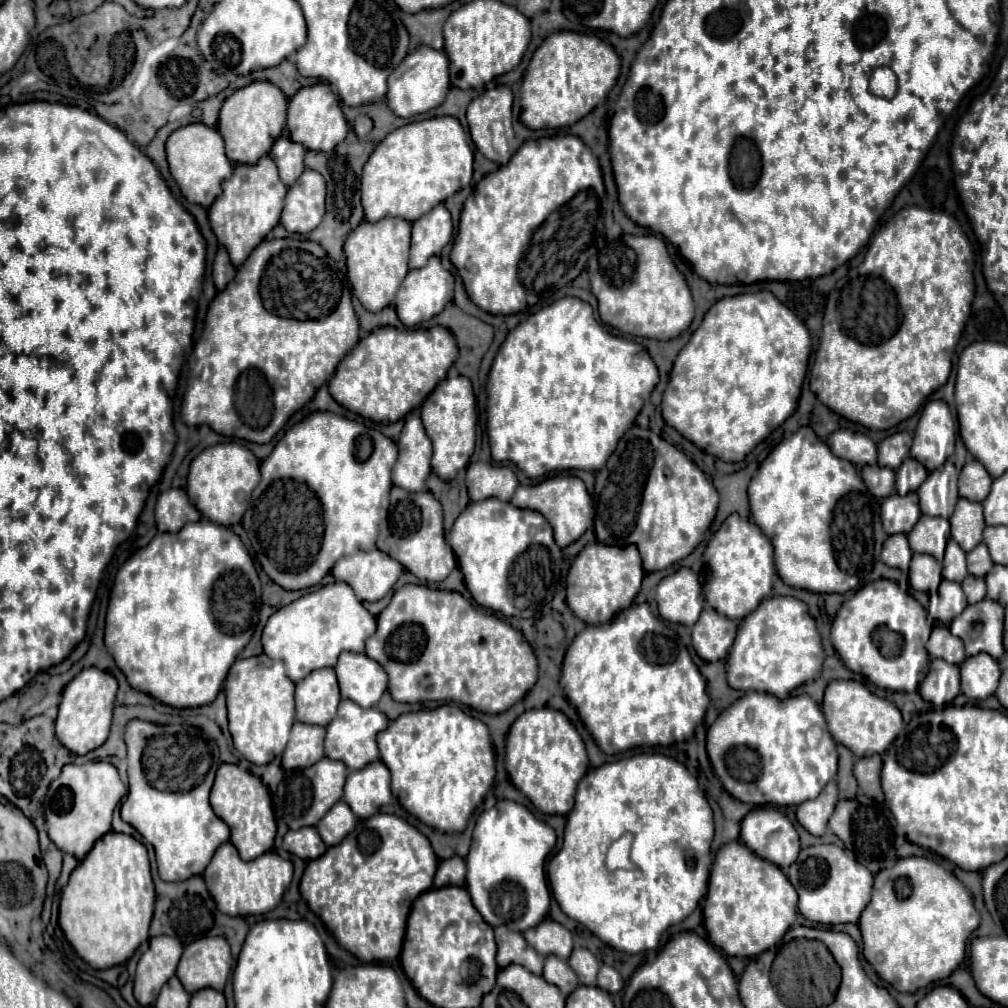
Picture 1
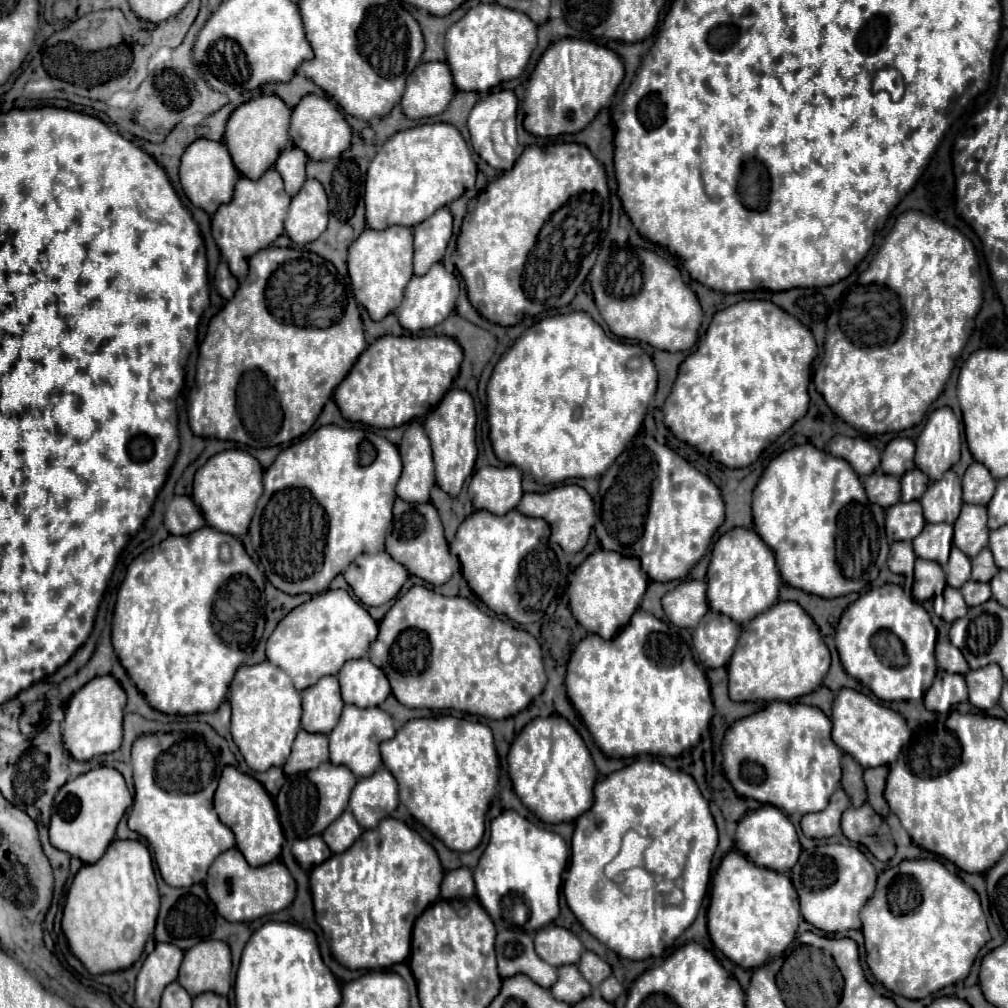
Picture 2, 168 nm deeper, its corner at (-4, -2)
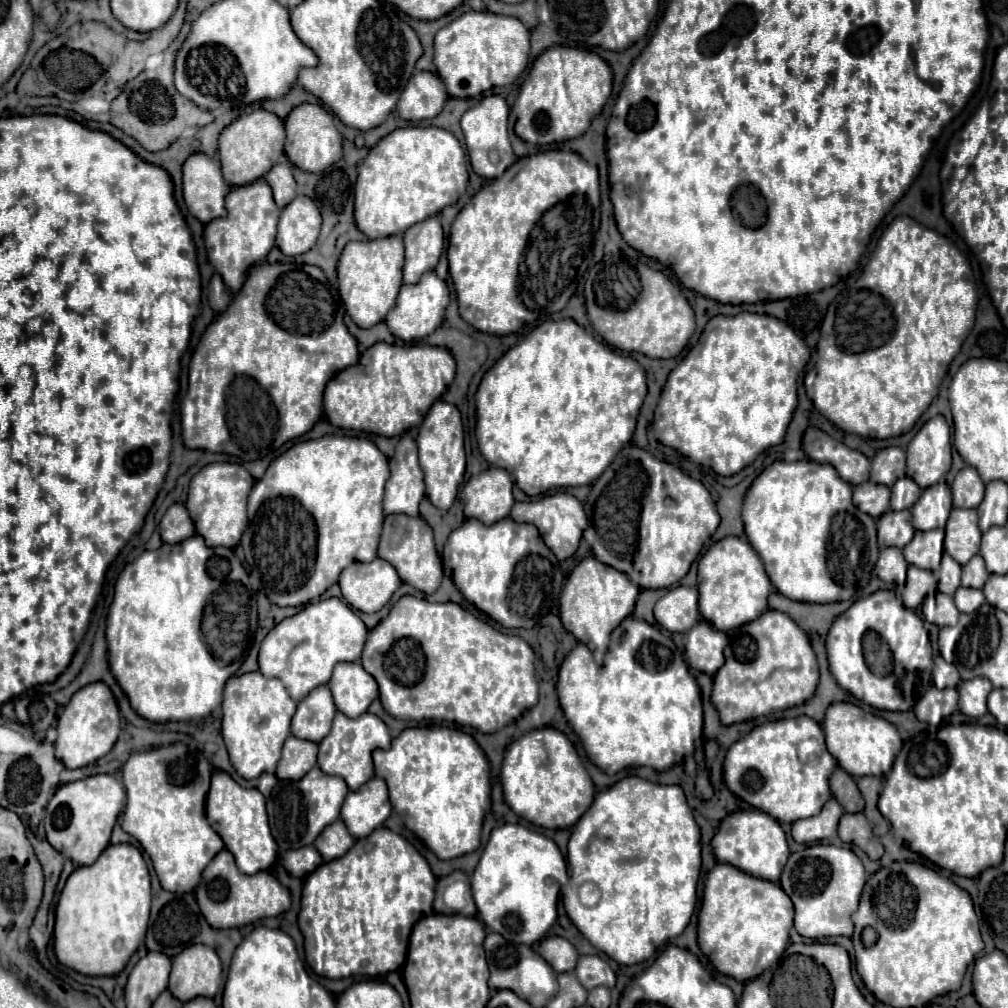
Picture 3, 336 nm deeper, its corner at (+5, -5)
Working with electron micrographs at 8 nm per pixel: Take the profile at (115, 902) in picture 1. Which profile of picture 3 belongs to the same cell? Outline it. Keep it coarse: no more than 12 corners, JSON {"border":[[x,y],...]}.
{"border":[[132,844],[76,868],[58,898],[54,950],[114,976],[150,918]]}

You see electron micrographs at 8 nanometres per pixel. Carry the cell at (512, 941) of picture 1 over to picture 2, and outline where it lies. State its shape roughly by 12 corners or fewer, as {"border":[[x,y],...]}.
{"border":[[499,929],[497,969],[551,989],[555,967],[533,949],[523,929]]}

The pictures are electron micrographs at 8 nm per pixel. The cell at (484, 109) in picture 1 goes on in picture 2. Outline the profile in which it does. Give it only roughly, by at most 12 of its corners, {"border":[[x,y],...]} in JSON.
{"border":[[495,91],[469,115],[471,145],[493,169],[518,158],[517,97]]}

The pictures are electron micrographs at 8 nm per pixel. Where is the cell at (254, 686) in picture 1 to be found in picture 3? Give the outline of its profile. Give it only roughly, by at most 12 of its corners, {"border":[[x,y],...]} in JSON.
{"border":[[232,676],[222,738],[236,772],[274,772],[296,702],[278,678]]}

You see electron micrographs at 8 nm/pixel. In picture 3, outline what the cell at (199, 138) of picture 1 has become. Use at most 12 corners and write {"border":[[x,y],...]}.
{"border":[[194,152],[182,166],[188,210],[226,216],[220,164]]}

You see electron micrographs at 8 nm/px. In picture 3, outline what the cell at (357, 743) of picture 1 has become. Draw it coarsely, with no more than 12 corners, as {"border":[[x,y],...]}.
{"border":[[336,712],[318,766],[350,790],[374,776],[372,750],[390,746],[376,714]]}

